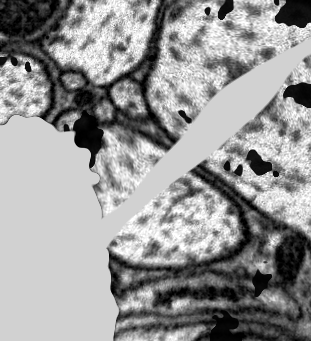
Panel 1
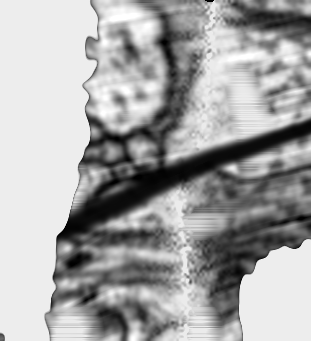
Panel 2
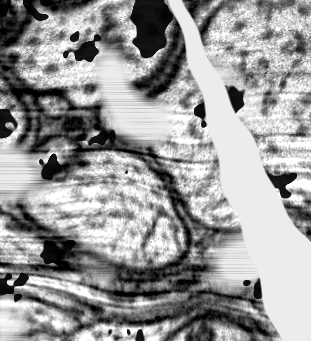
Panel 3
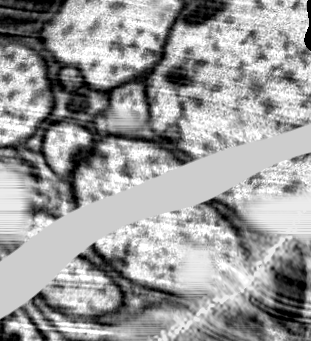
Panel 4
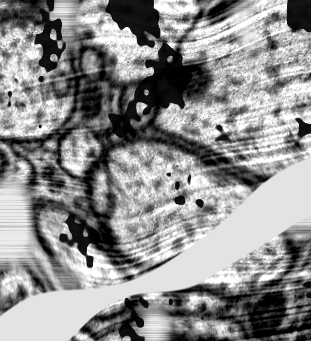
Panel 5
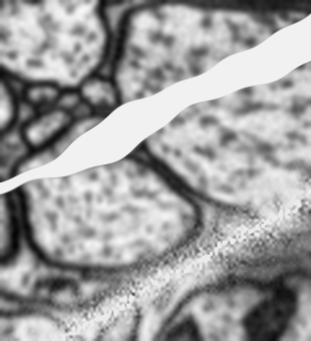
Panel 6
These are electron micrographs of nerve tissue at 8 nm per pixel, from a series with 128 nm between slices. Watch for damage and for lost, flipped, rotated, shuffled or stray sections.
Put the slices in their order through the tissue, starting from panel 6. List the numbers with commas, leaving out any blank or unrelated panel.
6, 2, 3, 1, 4, 5

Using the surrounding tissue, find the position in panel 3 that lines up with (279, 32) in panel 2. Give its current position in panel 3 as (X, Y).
(291, 4)

